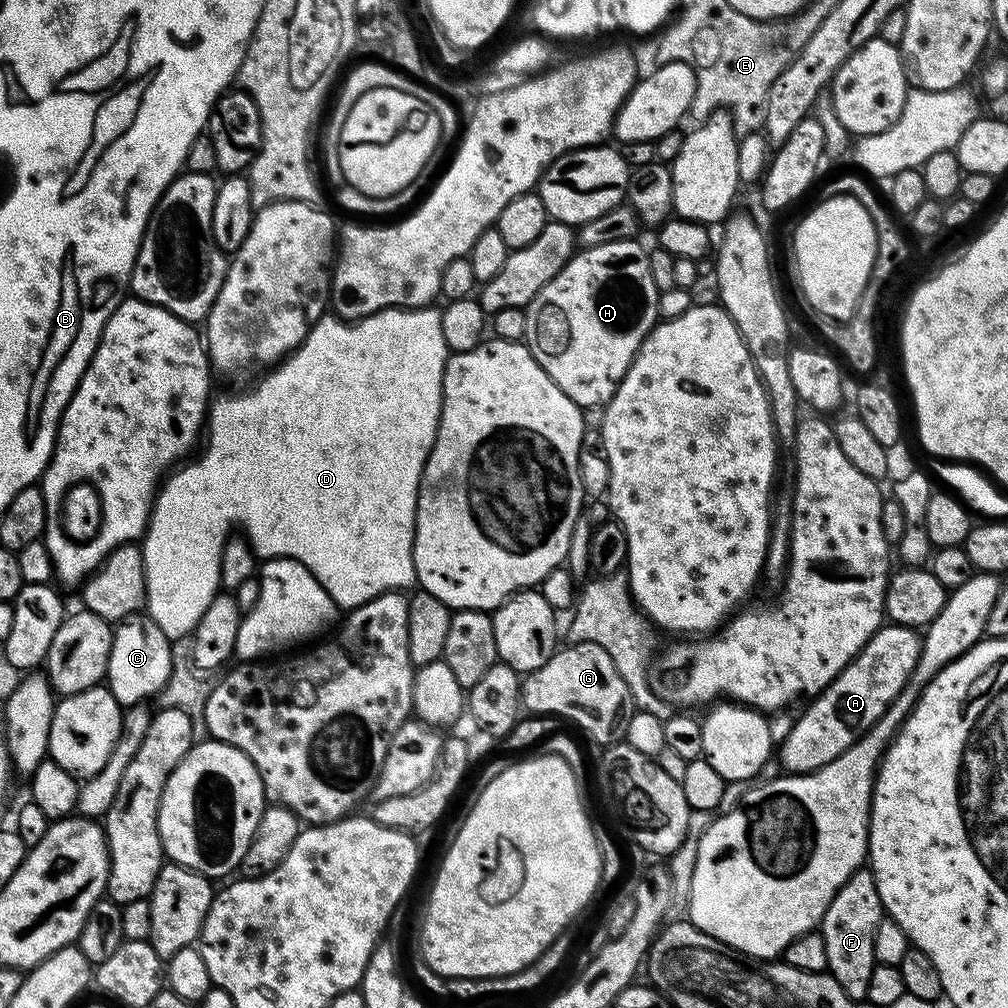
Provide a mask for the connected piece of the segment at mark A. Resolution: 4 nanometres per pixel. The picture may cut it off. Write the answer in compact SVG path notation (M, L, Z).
M883 625L835 680L809 703L813 704L797 718L788 737L781 744L779 741L778 760L780 756L780 764L784 767L781 769L788 774L817 772L869 732L911 681L920 657L921 643L919 633L913 628Z

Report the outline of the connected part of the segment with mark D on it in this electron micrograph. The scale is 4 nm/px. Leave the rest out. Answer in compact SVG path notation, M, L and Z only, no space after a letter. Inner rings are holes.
M432 306L386 308L383 312L375 312L372 316L365 316L363 320L355 322L345 322L332 314L325 315L308 331L308 337L300 343L300 347L275 365L267 373L269 376L265 380L257 382L256 388L242 393L241 396L220 396L211 401L206 417L208 445L205 446L204 453L193 464L185 463L180 466L185 468L177 467L161 483L156 493L156 503L152 506L152 519L149 520L142 537L146 612L156 623L158 630L162 630L162 634L166 634L169 640L180 642L195 632L196 623L200 621L202 614L206 614L206 606L210 606L213 596L217 595L221 587L220 555L224 549L220 540L226 543L233 531L232 524L241 524L244 527L243 535L252 545L257 557L296 560L306 566L310 574L314 574L316 581L324 587L326 594L330 594L333 602L344 610L370 602L383 592L403 589L404 580L400 576L415 577L412 543L416 529L418 490L428 455L438 434L440 407L444 401L444 366L450 355L442 338L440 312L434 309Z

